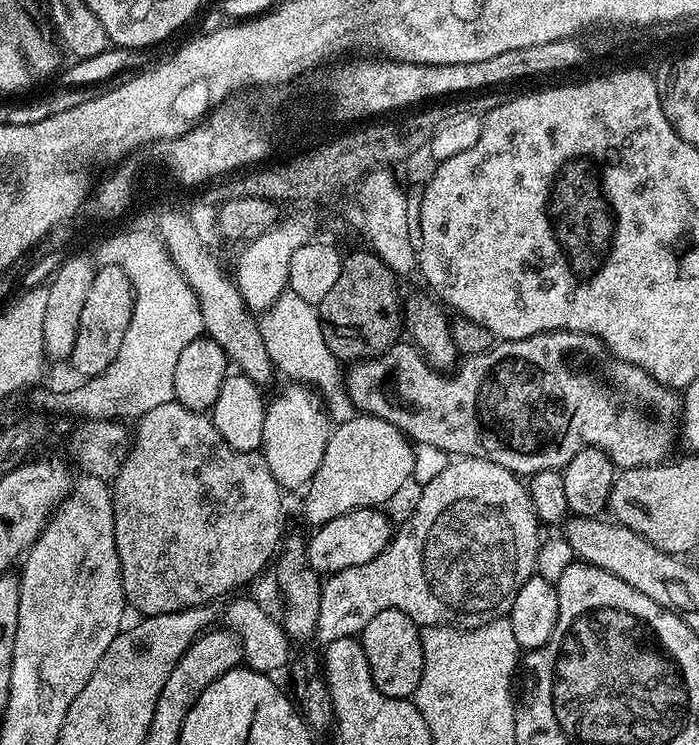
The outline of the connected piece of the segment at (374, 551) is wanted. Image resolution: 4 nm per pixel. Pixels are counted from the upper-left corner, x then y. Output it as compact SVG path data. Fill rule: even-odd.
M379 507L350 510L317 527L312 533L312 541L306 544L308 567L317 574L331 574L350 570L350 566L362 566L382 554L382 550L392 541L394 524Z

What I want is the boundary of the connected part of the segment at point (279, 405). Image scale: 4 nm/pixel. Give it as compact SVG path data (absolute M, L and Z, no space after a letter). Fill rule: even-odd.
M296 382L286 386L288 387L267 405L262 455L266 457L271 473L283 489L300 490L310 483L317 472L332 428L318 392Z

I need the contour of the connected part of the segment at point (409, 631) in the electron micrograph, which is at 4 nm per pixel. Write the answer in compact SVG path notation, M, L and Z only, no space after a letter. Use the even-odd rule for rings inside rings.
M382 610L382 614L374 614L370 622L366 622L363 632L358 639L360 648L366 654L366 662L370 666L370 674L374 686L382 690L390 698L406 700L415 697L418 682L422 682L422 654L421 625L415 624L402 610Z

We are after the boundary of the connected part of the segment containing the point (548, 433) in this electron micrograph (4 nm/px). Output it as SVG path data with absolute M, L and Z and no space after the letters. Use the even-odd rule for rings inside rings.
M540 332L537 336L530 338L493 343L492 348L486 354L469 356L463 363L451 374L445 374L429 365L411 343L397 342L388 351L381 352L379 356L374 356L371 360L353 363L349 367L352 368L349 372L347 369L348 393L352 403L361 413L388 420L416 444L425 443L427 446L436 446L438 450L448 453L452 458L471 458L476 462L497 463L499 466L504 466L506 470L515 472L520 478L531 478L542 470L551 472L563 470L584 448L598 448L601 452L605 452L613 465L620 470L645 468L651 464L665 463L671 457L668 455L671 454L672 447L678 444L678 427L682 412L681 393L675 388L668 388L662 382L658 382L646 370L615 356L597 336L591 336L585 332Z

